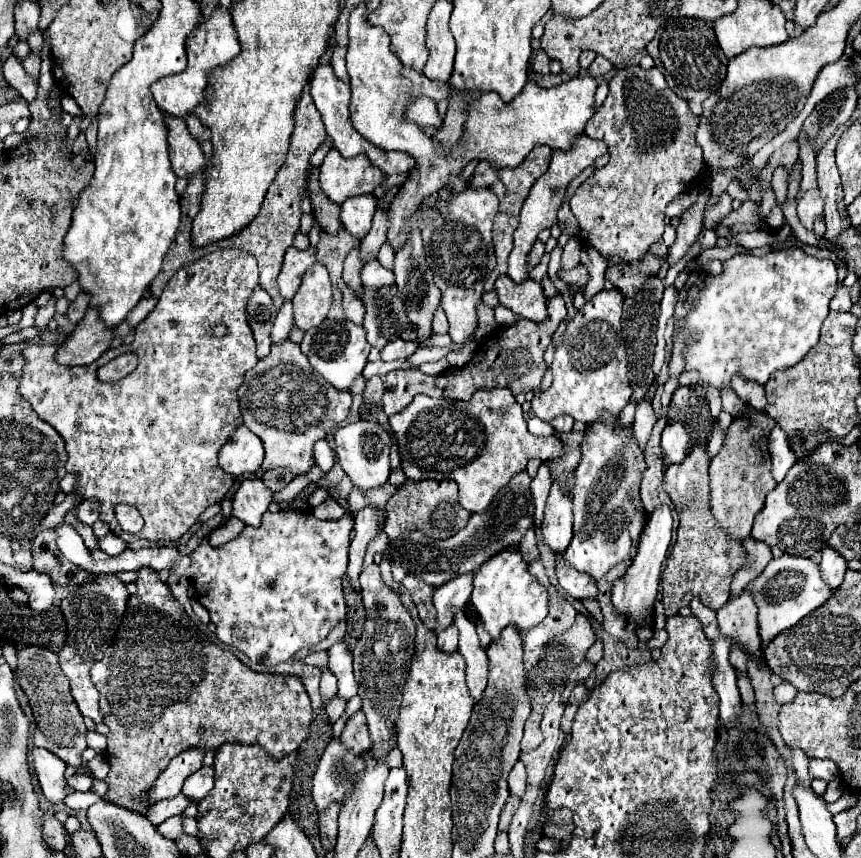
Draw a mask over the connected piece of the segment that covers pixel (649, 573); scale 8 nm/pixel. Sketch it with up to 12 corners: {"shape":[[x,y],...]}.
{"shape":[[670,508],[646,520],[636,558],[612,588],[614,608],[650,620],[672,534]]}

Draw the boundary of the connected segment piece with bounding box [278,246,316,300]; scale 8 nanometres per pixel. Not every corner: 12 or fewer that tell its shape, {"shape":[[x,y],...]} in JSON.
{"shape":[[286,250],[278,288],[292,300],[302,274],[316,262],[316,250]]}

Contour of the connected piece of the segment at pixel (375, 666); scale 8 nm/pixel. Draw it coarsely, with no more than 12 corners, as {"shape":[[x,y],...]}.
{"shape":[[376,564],[352,650],[370,738],[392,736],[416,628]]}

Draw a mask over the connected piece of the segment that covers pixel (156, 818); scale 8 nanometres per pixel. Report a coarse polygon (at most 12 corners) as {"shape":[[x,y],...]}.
{"shape":[[184,794],[160,800],[146,810],[154,826],[182,814],[192,800]]}

